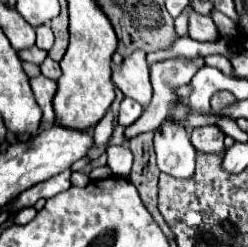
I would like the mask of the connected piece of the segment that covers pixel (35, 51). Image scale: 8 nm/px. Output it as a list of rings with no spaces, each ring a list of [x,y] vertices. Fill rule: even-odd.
[[[36,45],[34,47],[30,47],[30,49],[24,49],[24,51],[18,51],[18,57],[22,59],[22,61],[30,61],[30,63],[36,63],[36,65],[40,65],[44,59],[46,59],[46,51],[42,51],[42,49],[38,49]]]

